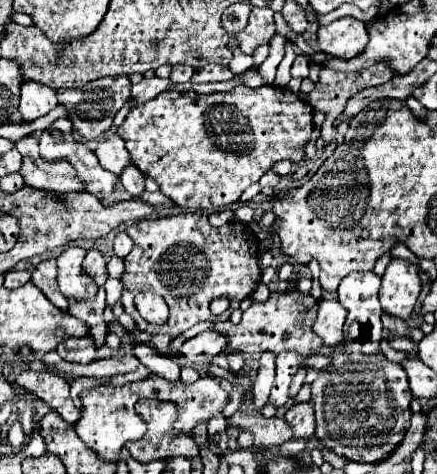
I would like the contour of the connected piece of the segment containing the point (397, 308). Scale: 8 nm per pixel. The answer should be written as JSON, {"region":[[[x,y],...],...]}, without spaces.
{"region":[[[392,260],[382,276],[380,304],[382,312],[408,320],[416,308],[420,294],[420,276],[408,260]]]}

